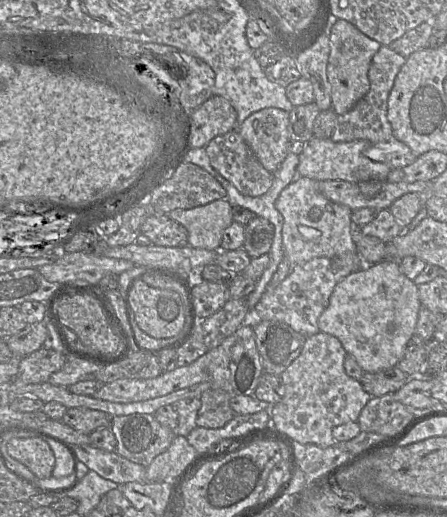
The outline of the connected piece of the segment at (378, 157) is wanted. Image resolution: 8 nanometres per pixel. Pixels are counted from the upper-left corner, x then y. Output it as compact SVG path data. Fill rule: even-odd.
M382 45L379 48L372 58L368 71L370 81L368 93L350 111L338 116L337 126L330 138L334 142L368 141L369 147L365 151L365 155L375 162L387 164L392 169L408 166L417 159L413 151L394 136L387 117L388 97L395 78L406 59L389 46Z

